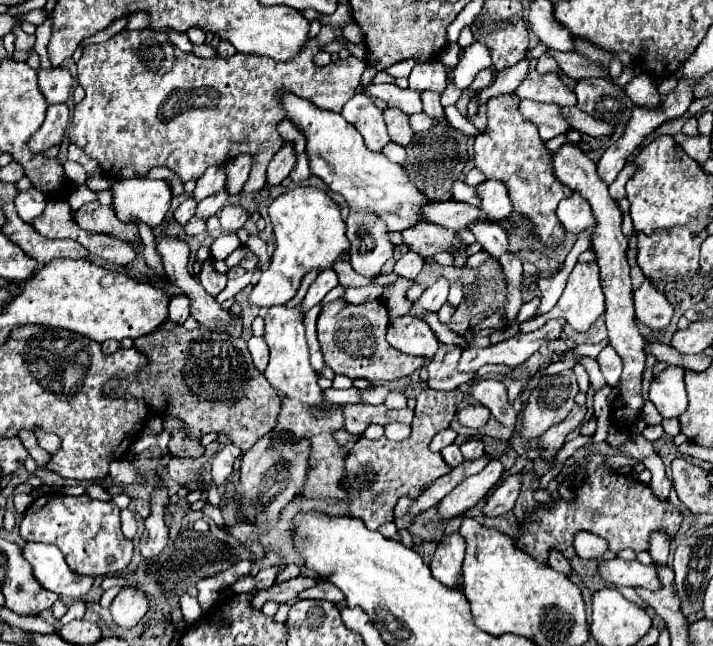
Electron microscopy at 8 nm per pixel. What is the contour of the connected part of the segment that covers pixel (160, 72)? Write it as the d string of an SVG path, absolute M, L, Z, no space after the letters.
M149 28L121 30L107 42L83 48L83 54L77 62L77 82L85 88L85 98L73 110L69 140L83 148L87 156L97 160L105 176L111 180L147 178L151 168L165 166L173 170L185 184L189 180L197 180L213 164L225 164L239 154L249 154L253 158L253 166L242 191L257 192L265 184L265 168L269 160L281 146L287 144L277 132L277 124L289 118L281 104L281 94L291 92L313 102L317 108L331 112L341 112L345 102L355 94L367 66L363 60L347 56L323 68L313 64L313 54L327 42L335 40L339 34L341 32L333 28L321 28L321 34L309 40L295 58L275 62L265 56L241 54L205 60L197 58L195 54L181 52L163 32L153 32Z

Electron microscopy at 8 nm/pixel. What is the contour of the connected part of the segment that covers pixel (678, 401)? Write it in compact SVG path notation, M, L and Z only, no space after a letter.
M667 366L651 380L649 400L663 418L679 418L687 408L687 392L683 384L683 368Z

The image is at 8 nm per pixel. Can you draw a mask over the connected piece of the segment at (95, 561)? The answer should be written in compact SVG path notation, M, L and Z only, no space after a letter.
M43 494L25 512L19 532L25 542L55 544L63 552L69 568L77 574L119 574L127 568L133 556L133 542L127 540L121 532L119 512L121 508L117 504L99 502L87 494L77 498L63 494Z

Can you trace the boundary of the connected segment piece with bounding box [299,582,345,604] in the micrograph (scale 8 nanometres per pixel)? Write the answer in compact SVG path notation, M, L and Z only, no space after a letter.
M321 582L321 584L317 584L317 586L313 586L313 588L305 590L305 592L301 592L299 598L319 598L319 600L329 600L333 604L345 602L343 592L339 592L339 588L335 584L331 584L331 582Z

